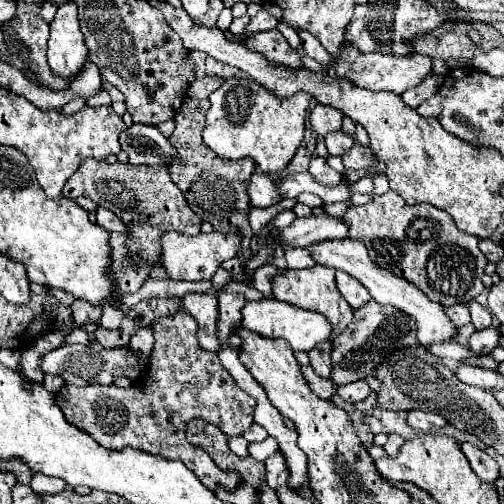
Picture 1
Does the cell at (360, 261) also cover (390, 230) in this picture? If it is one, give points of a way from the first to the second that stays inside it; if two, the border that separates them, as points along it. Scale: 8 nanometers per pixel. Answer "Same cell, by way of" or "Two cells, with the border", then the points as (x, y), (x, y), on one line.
Two cells, with the border (349, 237), (364, 242), (369, 255), (378, 266), (387, 268), (394, 274), (405, 278), (408, 282), (419, 286), (420, 290), (433, 301)

